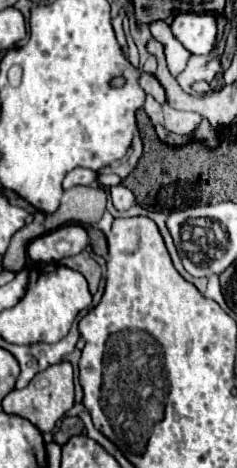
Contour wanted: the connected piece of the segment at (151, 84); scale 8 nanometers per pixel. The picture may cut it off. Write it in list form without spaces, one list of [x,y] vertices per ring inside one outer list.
[[[142,73],[142,75],[140,75],[140,87],[142,87],[146,93],[150,93],[156,101],[164,103],[164,89],[162,89],[162,85],[158,83],[158,79],[156,79],[154,75]]]

